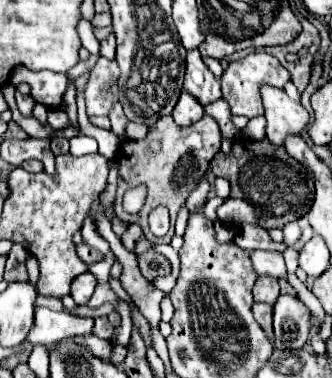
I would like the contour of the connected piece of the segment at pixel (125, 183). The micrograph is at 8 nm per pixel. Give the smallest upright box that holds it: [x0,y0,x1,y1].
[116,115,222,243]

